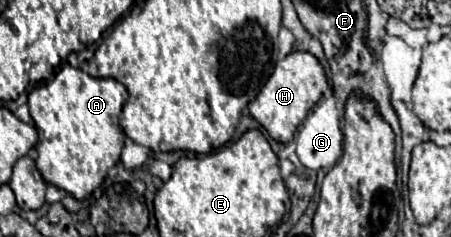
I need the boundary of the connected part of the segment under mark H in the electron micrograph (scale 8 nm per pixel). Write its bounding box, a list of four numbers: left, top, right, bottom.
[248,50,328,142]

